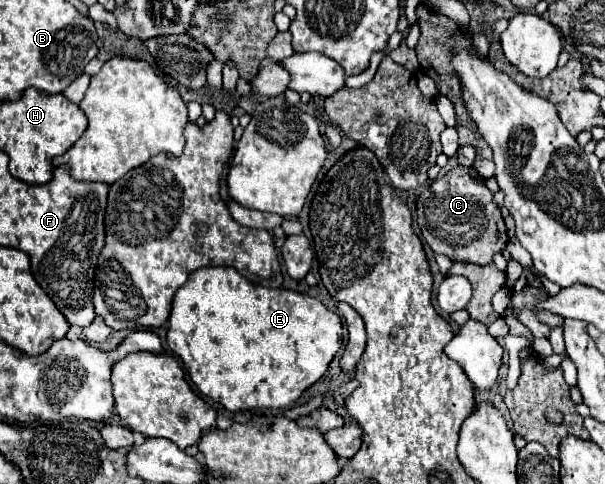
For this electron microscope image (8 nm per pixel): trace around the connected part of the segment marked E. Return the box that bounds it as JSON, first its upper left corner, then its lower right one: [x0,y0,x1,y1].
[167,268,343,412]

